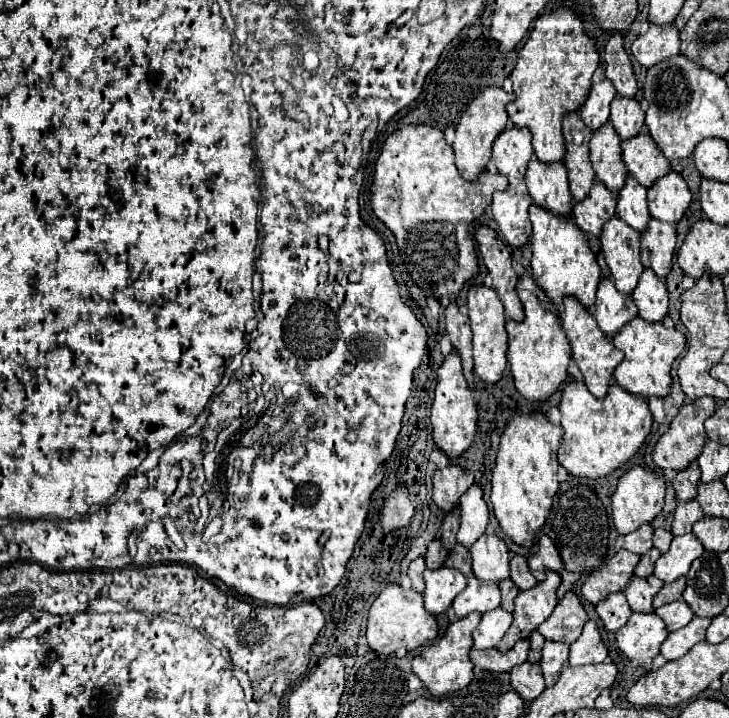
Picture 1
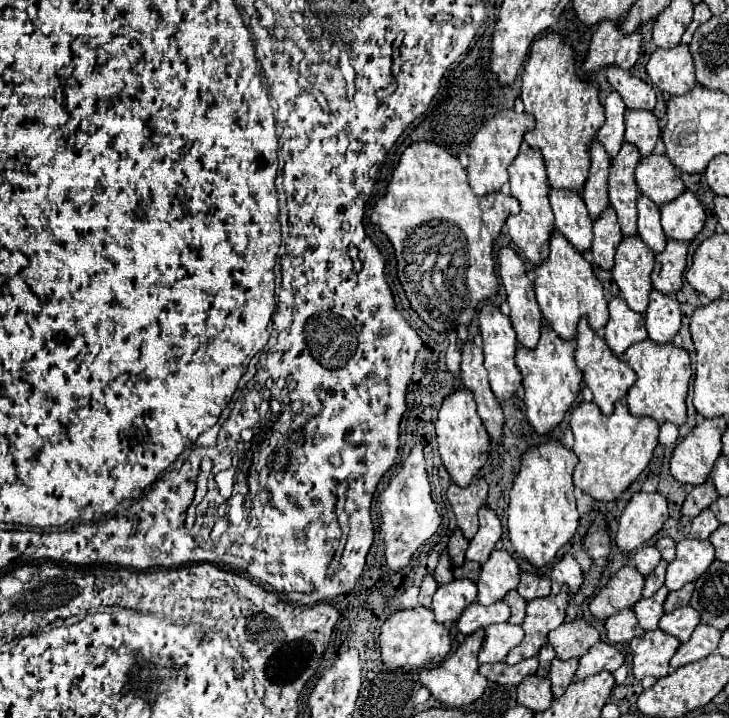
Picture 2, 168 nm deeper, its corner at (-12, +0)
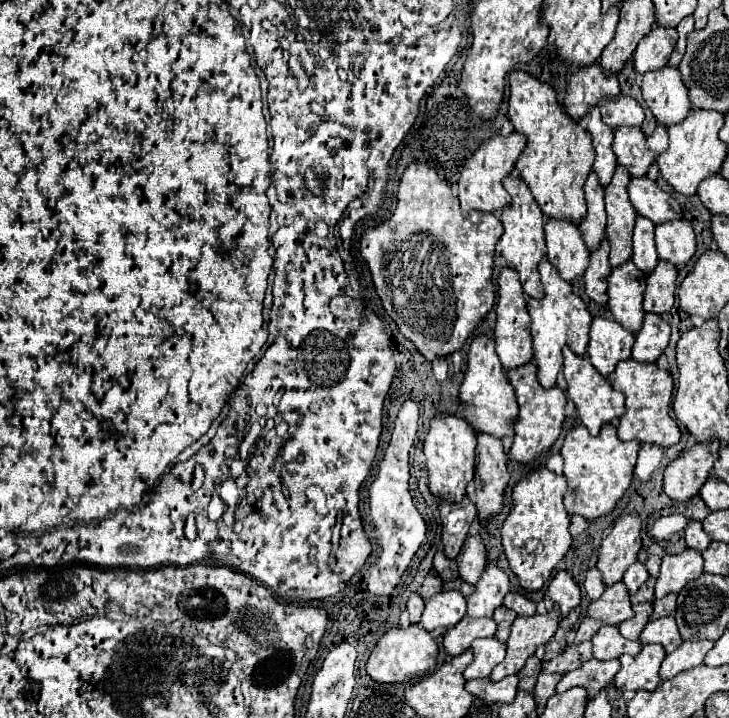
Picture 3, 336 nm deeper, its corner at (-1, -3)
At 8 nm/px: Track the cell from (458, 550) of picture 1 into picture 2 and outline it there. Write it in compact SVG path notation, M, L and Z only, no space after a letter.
M466 561L462 567L458 567L458 569L454 569L454 577L456 579L462 579L462 577L466 577L466 579L470 579L470 581L478 581L478 575L480 575L480 565L478 563L472 563L472 561Z

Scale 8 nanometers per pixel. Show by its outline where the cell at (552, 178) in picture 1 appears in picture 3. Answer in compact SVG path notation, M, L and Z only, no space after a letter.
M545 216L545 238L547 258L559 270L561 278L573 282L573 278L585 272L589 250L575 222Z

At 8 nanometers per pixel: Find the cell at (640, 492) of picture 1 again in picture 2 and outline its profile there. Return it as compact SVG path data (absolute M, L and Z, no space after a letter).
M658 491L654 493L636 493L620 521L618 521L618 533L616 533L616 545L618 549L628 555L636 551L640 545L650 541L668 519L668 501Z

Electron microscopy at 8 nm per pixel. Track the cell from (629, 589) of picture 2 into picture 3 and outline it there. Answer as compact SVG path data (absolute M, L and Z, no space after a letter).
M615 582L613 586L605 588L599 600L589 604L587 616L577 626L575 642L579 644L585 640L591 640L601 626L607 626L607 624L619 626L623 620L629 620L631 616L633 616L633 608L631 608L629 592L625 590L623 582Z

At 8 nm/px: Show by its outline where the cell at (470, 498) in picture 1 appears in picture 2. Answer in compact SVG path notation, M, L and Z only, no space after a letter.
M486 505L480 507L478 517L480 517L480 529L470 541L466 559L476 561L476 563L486 563L486 559L490 557L490 553L494 551L494 545L498 543L502 535L502 527L500 527L500 519L496 517L496 513L488 509Z

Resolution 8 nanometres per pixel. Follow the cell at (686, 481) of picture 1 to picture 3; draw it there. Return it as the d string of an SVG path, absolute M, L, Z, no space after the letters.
M699 494L683 504L683 516L687 516L687 518L703 520L707 514L709 514L709 508L705 504L701 504L701 496Z

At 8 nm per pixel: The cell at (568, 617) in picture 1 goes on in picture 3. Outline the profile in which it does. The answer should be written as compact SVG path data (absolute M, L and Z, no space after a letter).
M581 642L581 644L567 644L567 648L553 660L543 662L545 672L559 672L565 674L569 670L575 670L581 666L587 658L591 658L591 642Z

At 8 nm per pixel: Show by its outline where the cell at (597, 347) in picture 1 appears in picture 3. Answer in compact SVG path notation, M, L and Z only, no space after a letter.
M565 346L563 356L565 356L563 374L565 374L565 380L567 380L567 396L575 402L575 406L579 410L581 422L589 428L589 432L593 436L597 436L601 424L613 422L613 420L617 420L623 414L623 410L625 410L625 406L623 406L625 394L621 394L619 390L615 390L613 384L605 376L601 376L597 372L597 368L589 362L587 356L575 354L573 350L569 350L569 346Z

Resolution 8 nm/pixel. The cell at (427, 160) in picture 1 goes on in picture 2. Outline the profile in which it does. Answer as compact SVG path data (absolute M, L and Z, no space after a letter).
M422 141L410 145L402 153L402 159L388 185L388 193L374 207L372 223L378 225L380 231L390 239L398 263L396 275L410 301L410 307L432 331L448 333L450 329L456 331L458 327L468 327L478 305L498 293L492 249L508 215L518 211L520 207L516 199L500 191L496 195L484 195L484 199L472 195L464 167L440 145Z

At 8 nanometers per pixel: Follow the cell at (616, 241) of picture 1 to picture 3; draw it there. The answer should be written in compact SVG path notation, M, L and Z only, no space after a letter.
M627 260L611 270L607 284L609 284L607 306L613 318L635 334L641 328L645 316L641 306L645 290L645 274L637 270L633 260Z

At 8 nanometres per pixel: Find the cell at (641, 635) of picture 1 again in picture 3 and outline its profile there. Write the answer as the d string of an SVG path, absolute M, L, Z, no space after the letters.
M643 644L637 656L623 654L619 658L621 670L615 674L615 686L619 690L655 690L661 682L659 666L665 658L665 650L657 644Z

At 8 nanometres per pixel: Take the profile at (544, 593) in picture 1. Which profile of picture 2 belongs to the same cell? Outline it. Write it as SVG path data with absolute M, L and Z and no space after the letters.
M562 587L562 591L556 597L534 599L532 603L528 603L526 619L522 623L524 639L518 647L514 647L508 653L506 657L508 665L514 665L514 663L520 663L522 659L538 655L540 647L546 643L548 633L564 623L568 599L570 599L570 593L566 587Z

